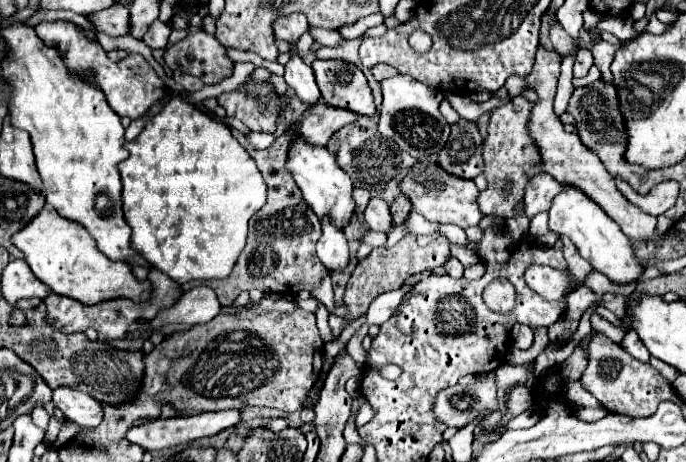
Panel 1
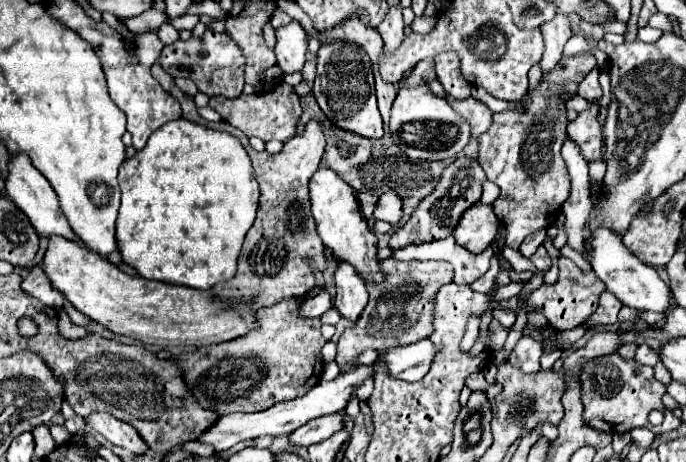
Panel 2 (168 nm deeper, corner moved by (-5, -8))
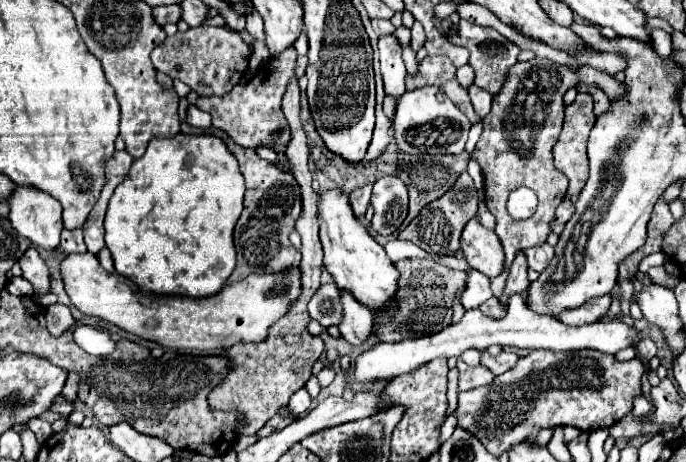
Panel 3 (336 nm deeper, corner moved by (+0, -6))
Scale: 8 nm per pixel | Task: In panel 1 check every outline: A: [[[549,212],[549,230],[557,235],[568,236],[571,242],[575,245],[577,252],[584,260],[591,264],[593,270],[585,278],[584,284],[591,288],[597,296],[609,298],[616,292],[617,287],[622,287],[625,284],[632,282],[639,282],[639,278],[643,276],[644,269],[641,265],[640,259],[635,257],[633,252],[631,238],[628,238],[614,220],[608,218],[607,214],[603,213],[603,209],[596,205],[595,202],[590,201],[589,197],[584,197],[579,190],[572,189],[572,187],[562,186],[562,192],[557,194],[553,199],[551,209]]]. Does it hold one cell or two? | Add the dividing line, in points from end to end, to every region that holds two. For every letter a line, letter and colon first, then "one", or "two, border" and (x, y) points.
A: two, border (593, 270), (595, 269), (603, 273), (613, 283), (621, 286)

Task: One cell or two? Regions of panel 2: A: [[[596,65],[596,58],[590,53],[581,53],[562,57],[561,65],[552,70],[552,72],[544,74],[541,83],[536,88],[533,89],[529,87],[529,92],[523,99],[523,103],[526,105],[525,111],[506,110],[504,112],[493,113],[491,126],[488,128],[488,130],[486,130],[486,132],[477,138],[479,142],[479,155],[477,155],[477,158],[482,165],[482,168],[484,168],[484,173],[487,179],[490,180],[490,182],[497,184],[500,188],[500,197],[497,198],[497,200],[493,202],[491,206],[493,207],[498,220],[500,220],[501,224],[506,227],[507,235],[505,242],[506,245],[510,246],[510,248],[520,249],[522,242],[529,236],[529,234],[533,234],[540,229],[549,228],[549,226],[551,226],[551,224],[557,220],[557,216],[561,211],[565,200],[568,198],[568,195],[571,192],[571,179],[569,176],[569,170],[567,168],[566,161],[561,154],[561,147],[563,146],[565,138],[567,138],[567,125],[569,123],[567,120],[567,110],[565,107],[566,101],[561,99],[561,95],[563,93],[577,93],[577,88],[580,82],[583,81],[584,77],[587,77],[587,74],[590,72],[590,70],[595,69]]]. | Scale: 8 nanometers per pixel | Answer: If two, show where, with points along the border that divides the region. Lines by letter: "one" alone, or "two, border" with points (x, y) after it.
A: one

